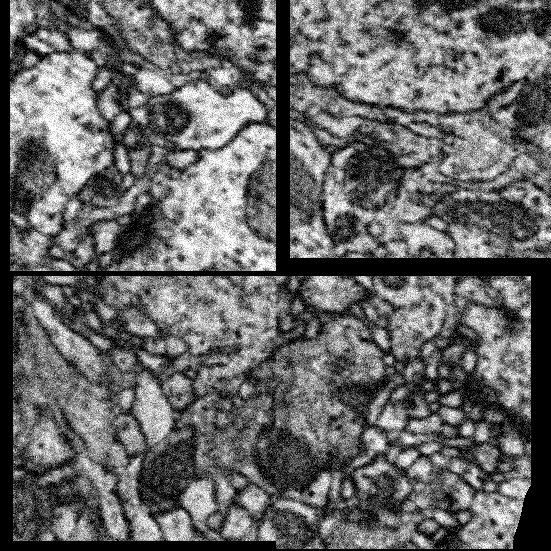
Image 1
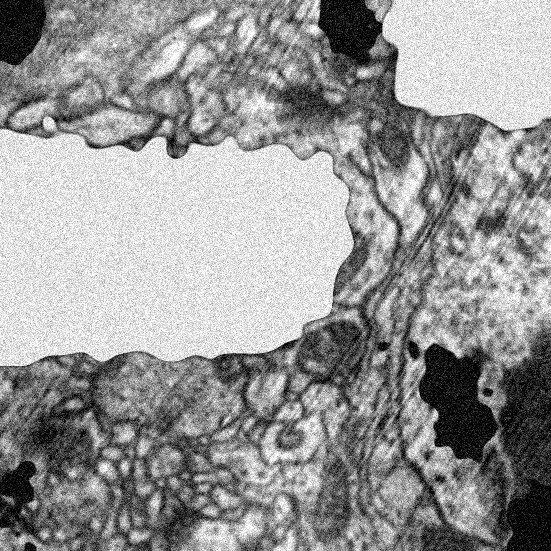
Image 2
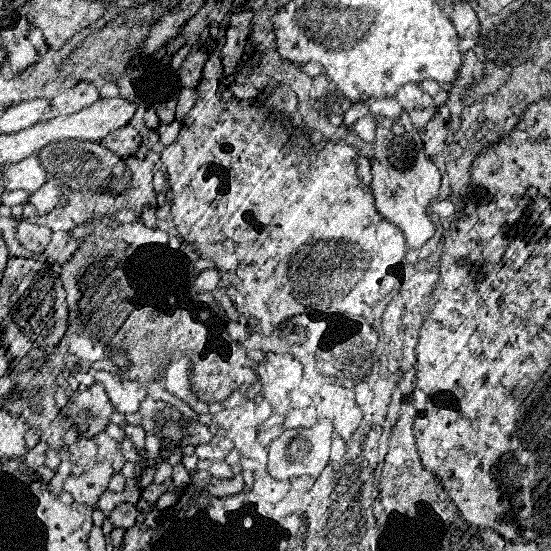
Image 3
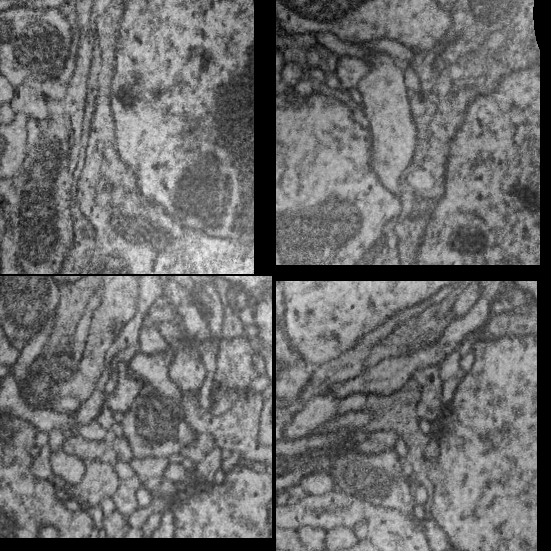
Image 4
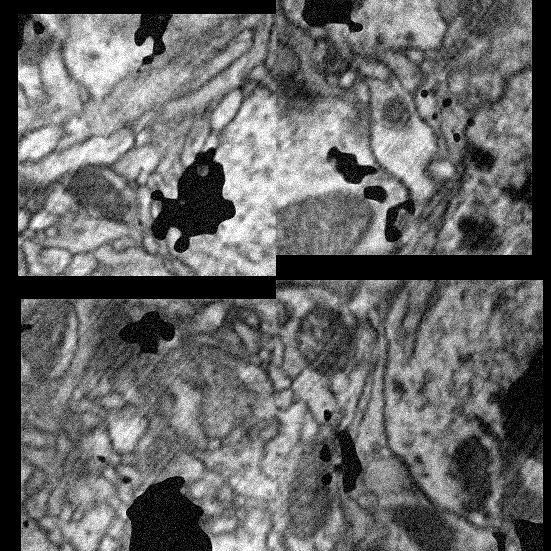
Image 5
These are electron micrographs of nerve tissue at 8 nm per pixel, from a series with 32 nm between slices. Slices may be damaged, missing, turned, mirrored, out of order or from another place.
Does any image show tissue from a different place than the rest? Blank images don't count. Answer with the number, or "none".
none

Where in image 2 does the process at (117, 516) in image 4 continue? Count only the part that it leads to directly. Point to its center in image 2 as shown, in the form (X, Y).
(114, 546)

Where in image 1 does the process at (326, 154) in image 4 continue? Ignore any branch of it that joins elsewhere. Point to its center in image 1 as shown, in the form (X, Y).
(228, 259)

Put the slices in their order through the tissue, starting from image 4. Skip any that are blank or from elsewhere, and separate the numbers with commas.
4, 5, 3, 1, 2

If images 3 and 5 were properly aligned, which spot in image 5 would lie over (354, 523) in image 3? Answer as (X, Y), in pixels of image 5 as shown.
(320, 504)

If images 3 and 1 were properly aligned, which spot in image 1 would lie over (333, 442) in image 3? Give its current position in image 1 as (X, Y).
(423, 226)

